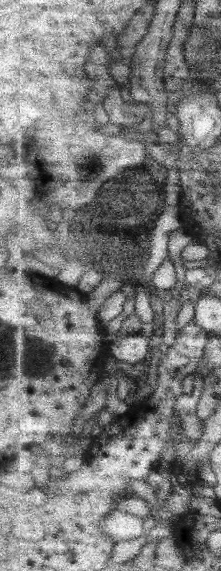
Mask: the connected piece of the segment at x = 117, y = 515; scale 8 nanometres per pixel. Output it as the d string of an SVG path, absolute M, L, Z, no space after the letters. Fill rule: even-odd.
M112 510L110 515L106 515L102 524L102 530L118 543L118 541L136 540L144 535L144 525L146 518L132 513L124 513L120 510Z

